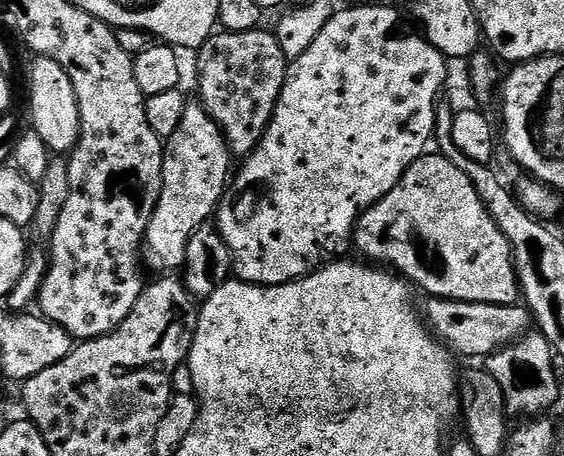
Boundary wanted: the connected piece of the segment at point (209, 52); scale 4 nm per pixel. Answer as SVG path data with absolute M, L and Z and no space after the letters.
M264 28L242 33L213 33L200 47L196 57L201 105L219 124L229 151L237 157L240 155L240 158L248 157L256 150L272 122L288 78L289 59L282 52L275 33L266 32Z

